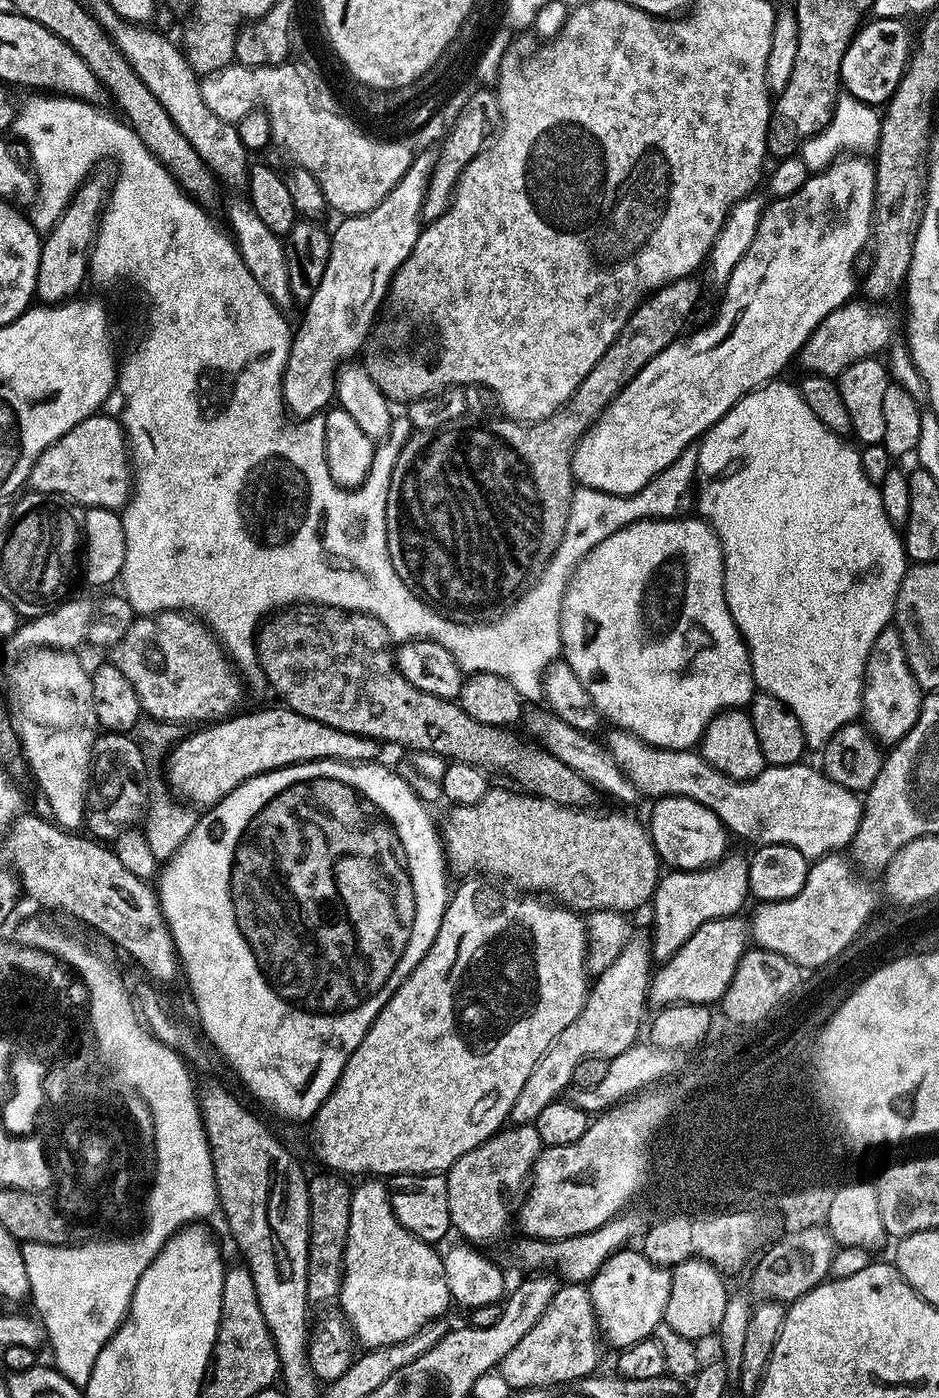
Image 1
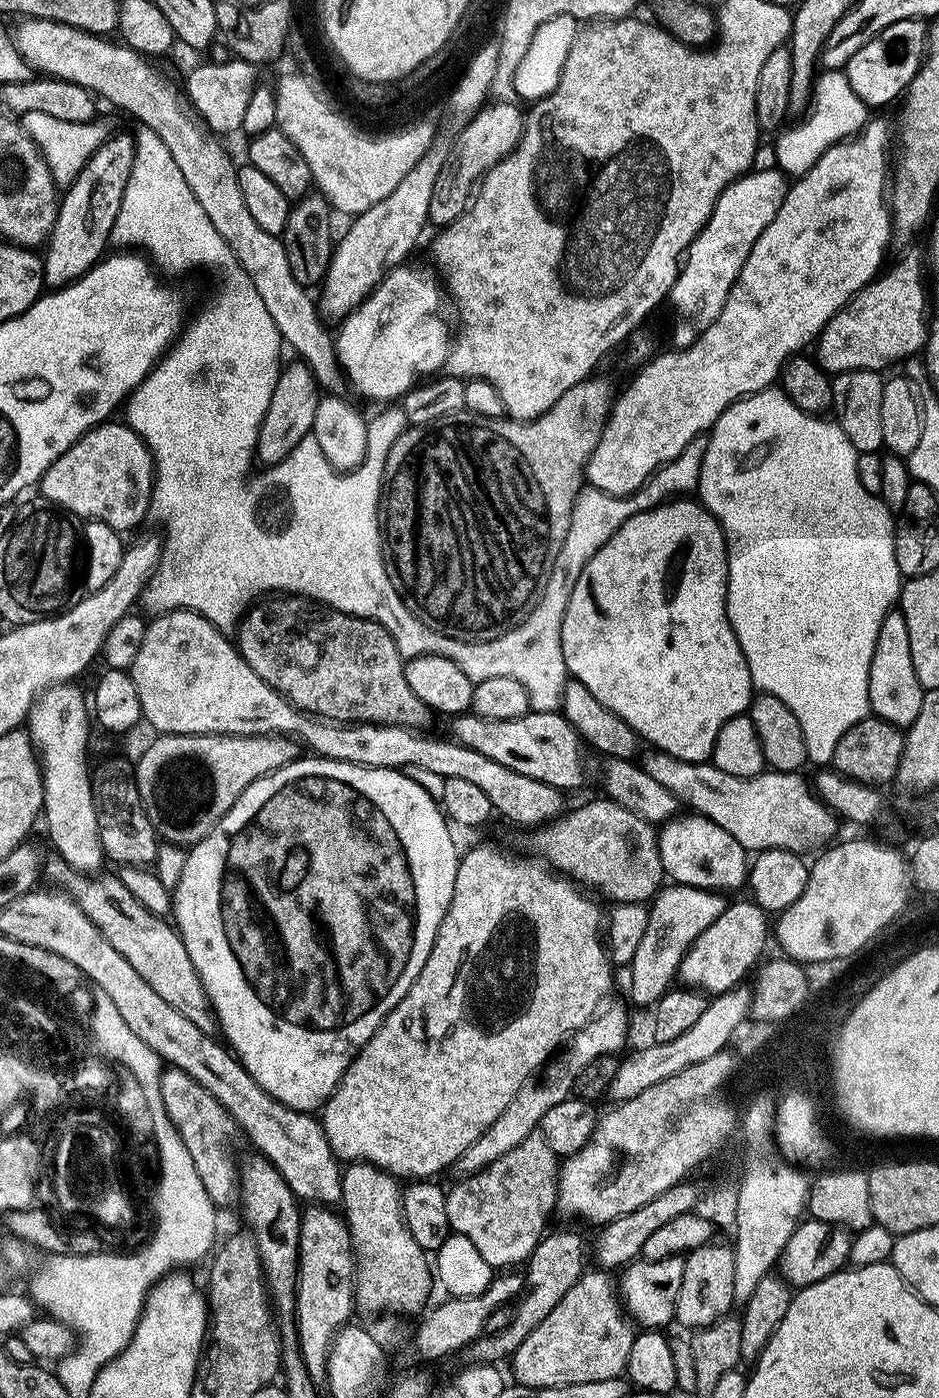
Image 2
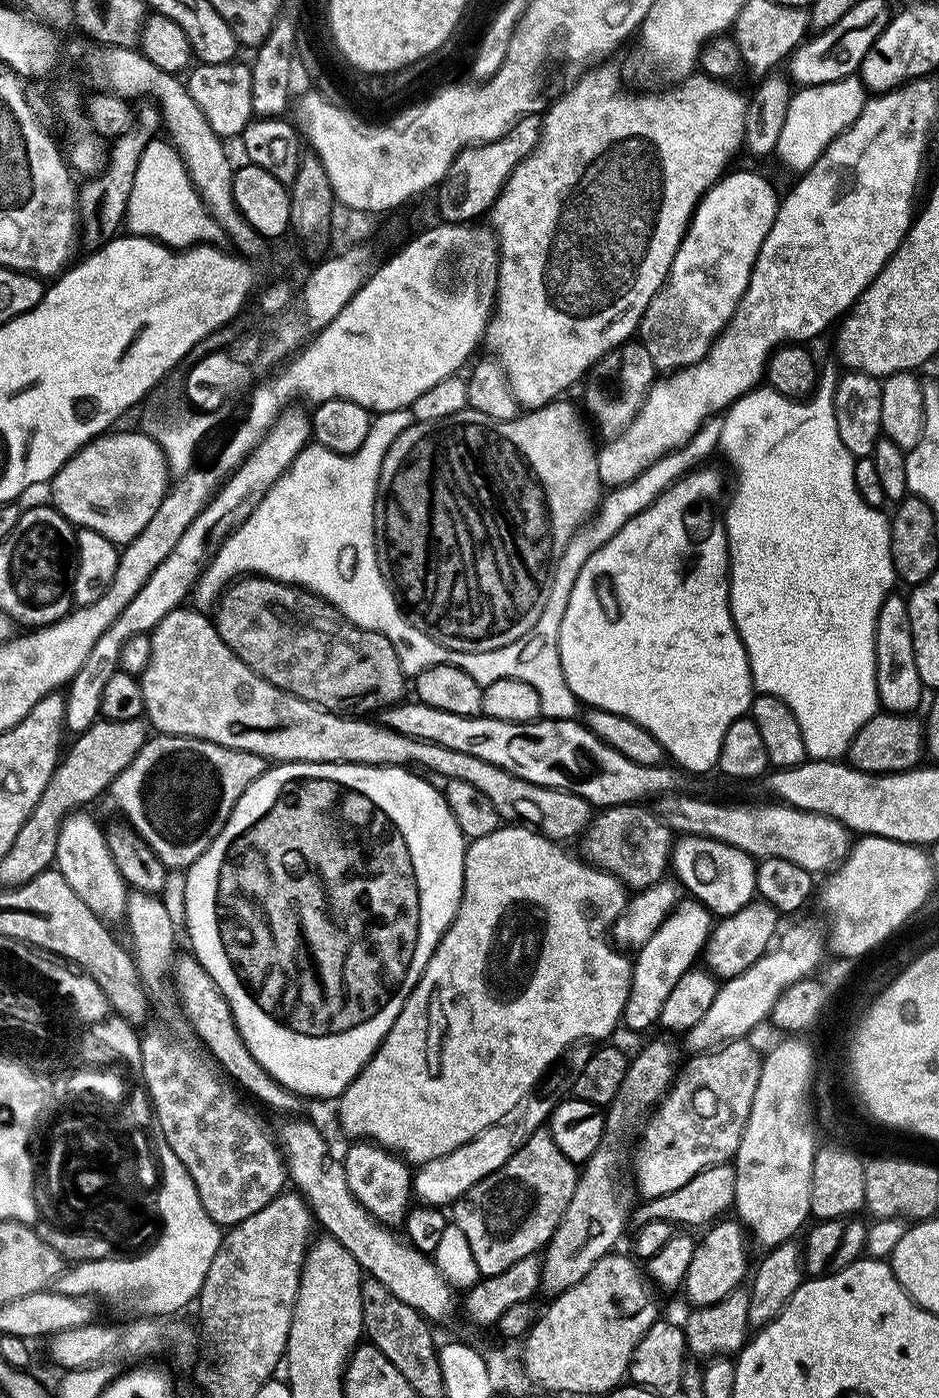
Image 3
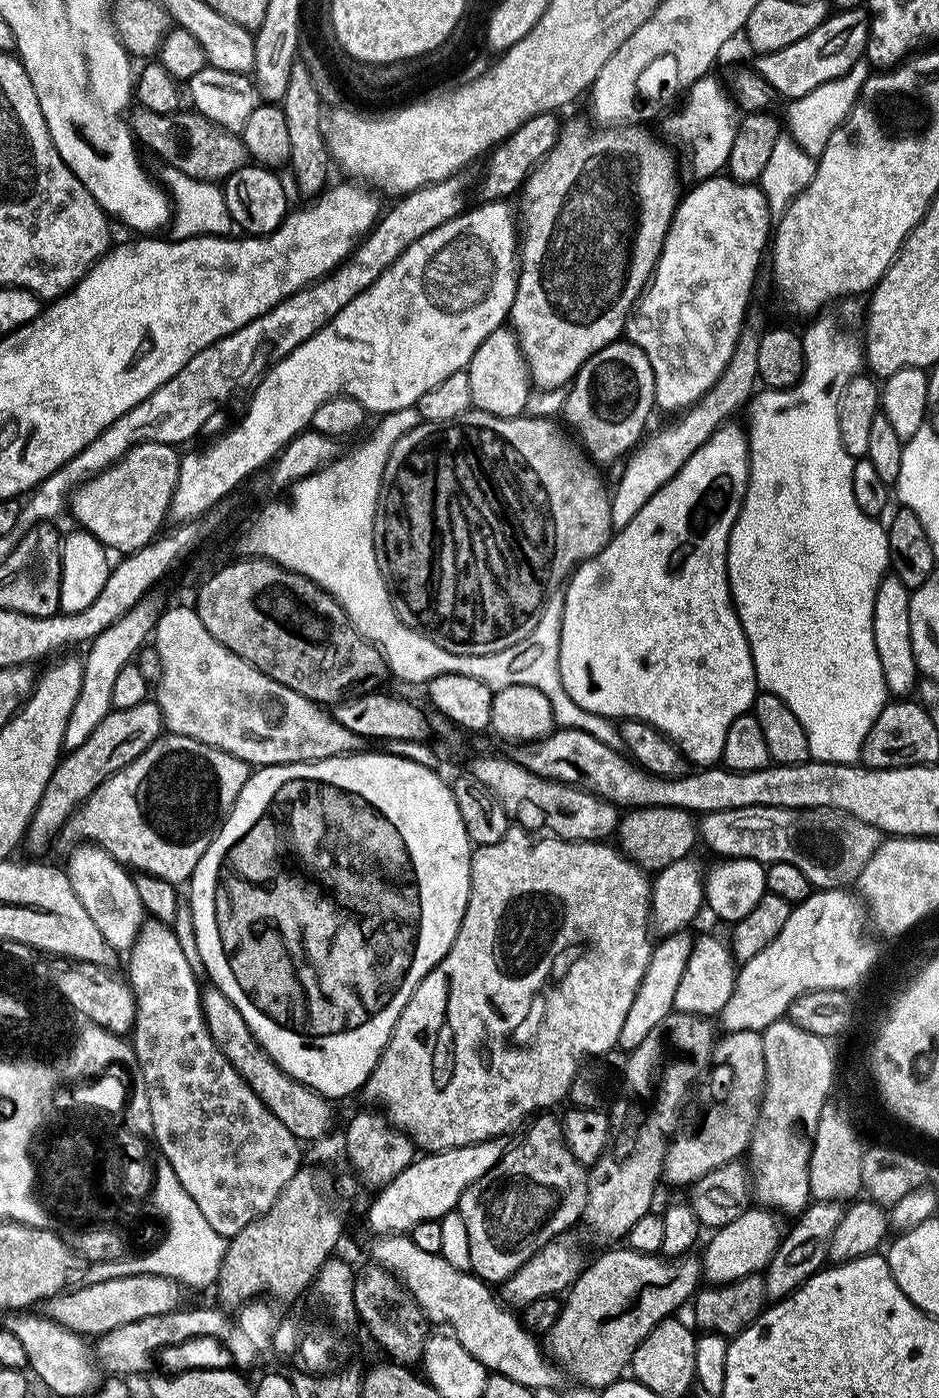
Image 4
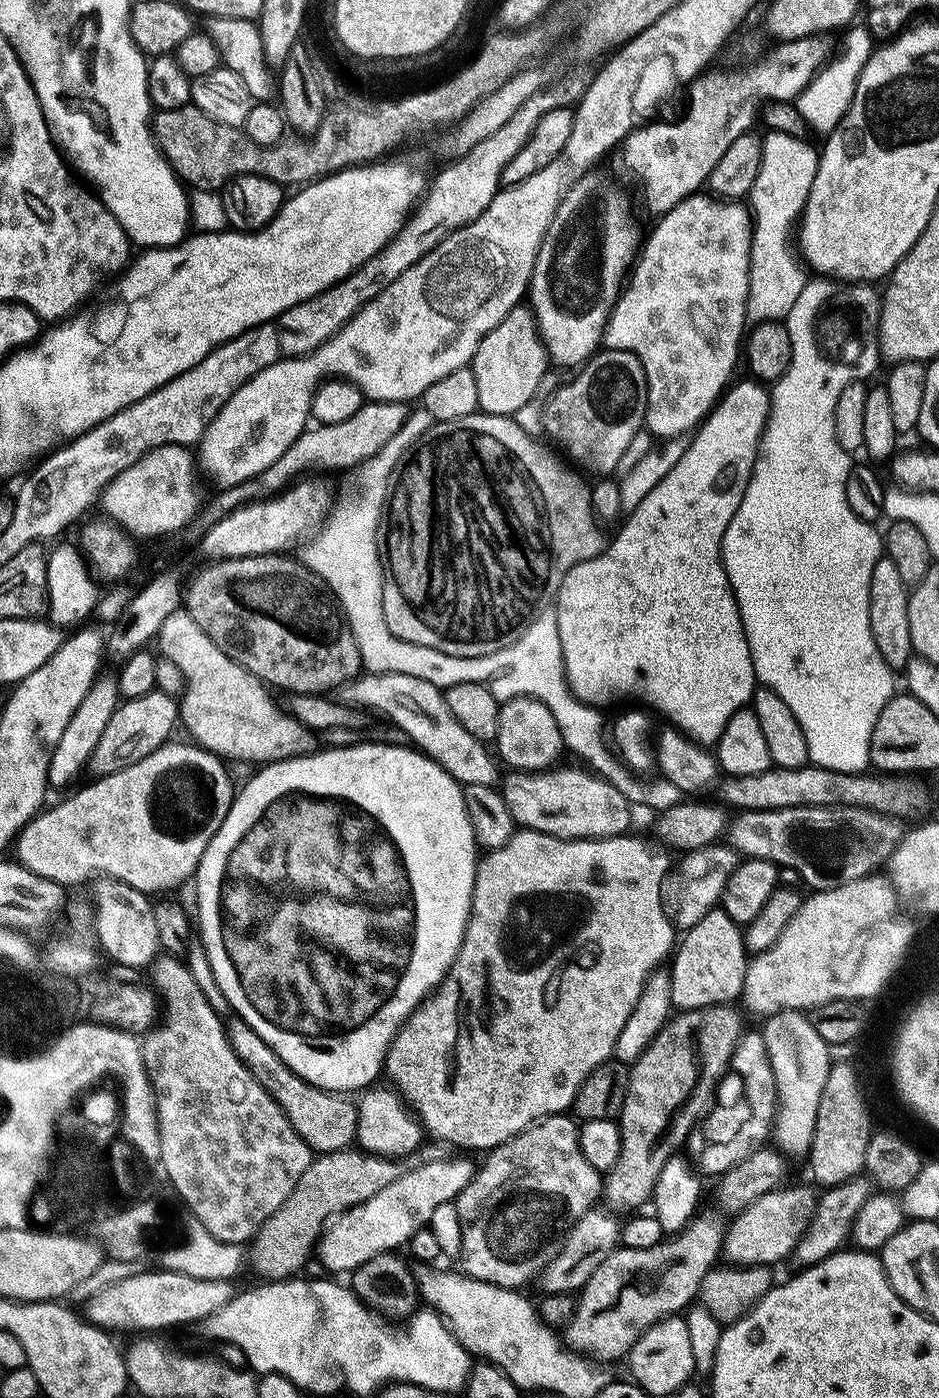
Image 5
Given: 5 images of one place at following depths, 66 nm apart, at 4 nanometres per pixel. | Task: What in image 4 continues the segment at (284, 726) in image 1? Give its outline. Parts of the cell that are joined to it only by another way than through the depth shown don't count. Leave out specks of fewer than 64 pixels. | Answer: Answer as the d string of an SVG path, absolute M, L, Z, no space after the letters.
M165 735L156 741L154 746L150 746L150 750L146 750L146 754L142 754L142 758L138 758L125 772L119 772L117 776L112 776L100 789L93 794L89 800L85 800L80 805L78 811L73 815L72 819L66 825L66 832L72 836L77 836L77 841L87 842L89 845L96 845L103 848L114 859L123 866L135 870L137 873L153 876L166 882L182 886L187 885L191 881L194 870L198 866L198 862L202 862L202 858L206 854L206 850L210 850L210 846L216 841L216 835L220 832L220 827L228 821L228 816L234 810L234 806L238 802L238 798L242 794L242 790L246 786L246 782L252 776L253 769L246 762L242 762L238 758L234 758L230 754L226 754L217 748L206 746L197 740L191 740L185 736Z

